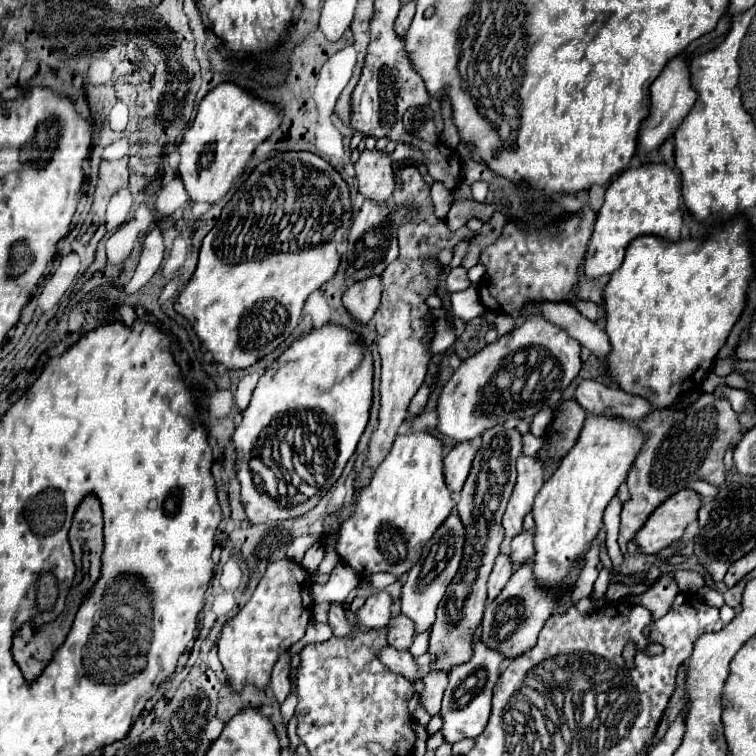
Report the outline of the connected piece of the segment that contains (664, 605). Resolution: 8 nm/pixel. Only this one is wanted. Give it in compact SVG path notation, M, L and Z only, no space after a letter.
M663 575L663 577L655 583L655 587L649 587L649 591L637 595L637 597L633 599L633 603L647 607L647 609L653 613L653 619L657 621L659 617L663 617L663 615L671 609L677 593L679 593L677 581L675 581L671 575Z

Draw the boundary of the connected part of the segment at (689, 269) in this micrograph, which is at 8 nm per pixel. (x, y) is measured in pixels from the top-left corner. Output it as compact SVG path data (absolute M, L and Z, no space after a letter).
M733 219L723 227L717 227L711 235L713 239L677 243L665 243L653 235L637 237L627 247L623 265L611 275L611 281L603 291L605 333L611 341L607 369L621 391L643 397L649 403L655 403L657 409L667 409L683 393L697 389L689 385L701 383L701 379L695 381L697 371L711 367L717 351L725 345L727 335L741 317L747 301L745 291L753 275L751 249L745 241L747 223L743 223L743 219Z

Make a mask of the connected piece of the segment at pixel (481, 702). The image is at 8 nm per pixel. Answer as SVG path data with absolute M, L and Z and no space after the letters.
M479 639L473 643L473 657L469 663L459 665L449 675L449 685L445 689L443 697L443 709L441 709L441 733L445 743L457 743L461 739L475 739L485 731L485 725L489 721L491 711L491 695L493 685L499 679L499 665L503 663L503 655L491 651L487 645L483 645Z

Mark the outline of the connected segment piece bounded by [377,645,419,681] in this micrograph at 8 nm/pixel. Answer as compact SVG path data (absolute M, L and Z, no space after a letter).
M387 645L387 647L379 649L377 655L379 655L379 661L381 661L383 665L387 665L391 671L395 671L395 673L399 673L399 675L411 679L411 681L417 681L417 679L419 679L415 659L411 657L409 651L399 651L399 649Z

